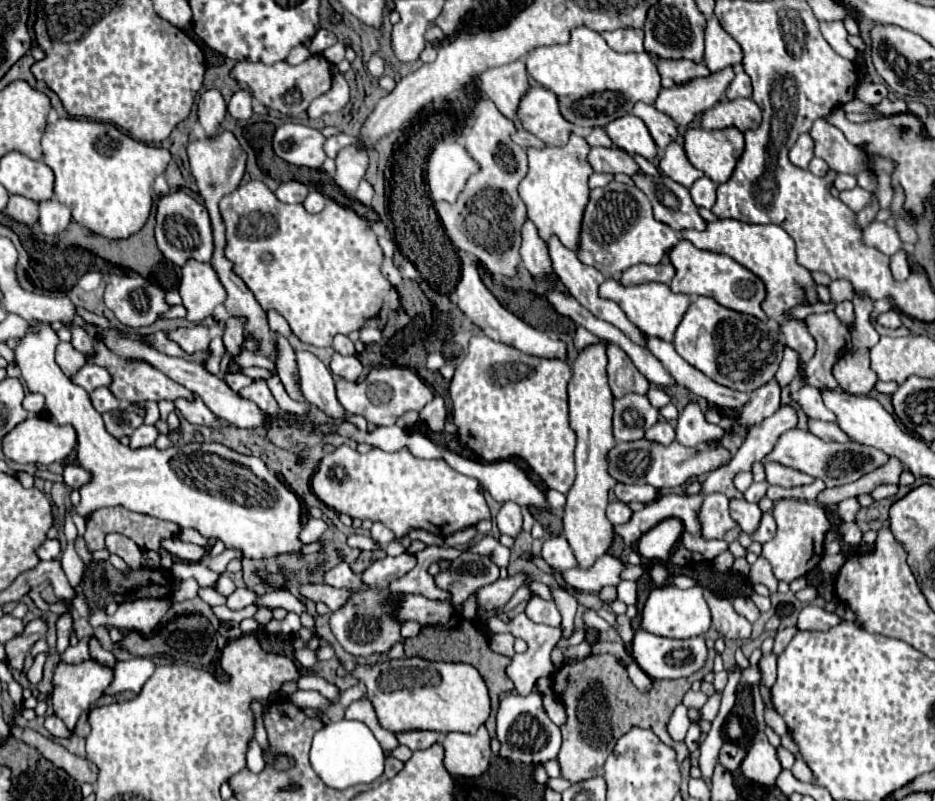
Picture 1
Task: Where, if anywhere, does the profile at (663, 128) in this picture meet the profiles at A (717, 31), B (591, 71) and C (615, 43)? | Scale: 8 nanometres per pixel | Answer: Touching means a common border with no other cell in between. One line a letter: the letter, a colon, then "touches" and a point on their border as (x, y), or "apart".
A: apart
B: touches (641, 101)
C: apart

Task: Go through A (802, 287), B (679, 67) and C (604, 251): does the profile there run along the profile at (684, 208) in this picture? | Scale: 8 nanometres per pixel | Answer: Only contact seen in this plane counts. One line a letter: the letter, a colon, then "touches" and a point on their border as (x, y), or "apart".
A: touches (694, 229)
B: apart
C: touches (652, 210)

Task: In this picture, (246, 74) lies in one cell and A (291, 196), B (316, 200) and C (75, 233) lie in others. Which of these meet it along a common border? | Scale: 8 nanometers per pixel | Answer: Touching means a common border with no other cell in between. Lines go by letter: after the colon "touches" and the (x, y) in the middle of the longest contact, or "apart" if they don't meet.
A: apart
B: apart
C: apart

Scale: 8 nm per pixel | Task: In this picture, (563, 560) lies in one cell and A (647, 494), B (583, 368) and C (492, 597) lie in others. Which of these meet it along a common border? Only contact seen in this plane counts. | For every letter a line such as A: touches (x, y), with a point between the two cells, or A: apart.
A: apart
B: touches (571, 548)
C: apart

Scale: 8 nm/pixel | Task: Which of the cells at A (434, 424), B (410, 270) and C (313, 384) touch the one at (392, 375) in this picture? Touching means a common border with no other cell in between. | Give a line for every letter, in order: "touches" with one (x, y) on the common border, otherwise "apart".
A: touches (426, 403)
B: apart
C: touches (339, 400)

